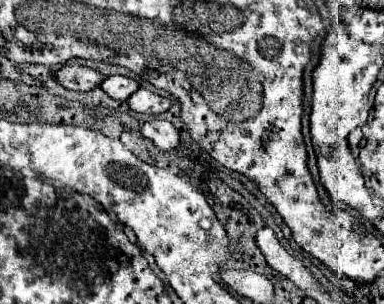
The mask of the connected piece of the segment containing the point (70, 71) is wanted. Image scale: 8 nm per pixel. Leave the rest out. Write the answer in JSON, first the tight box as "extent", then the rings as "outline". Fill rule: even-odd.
{"extent":[57,64,105,90],"outline":[[[65,64],[57,74],[57,82],[65,86],[67,90],[93,90],[105,80],[105,74],[101,74],[95,68],[79,66],[79,64]]]}

